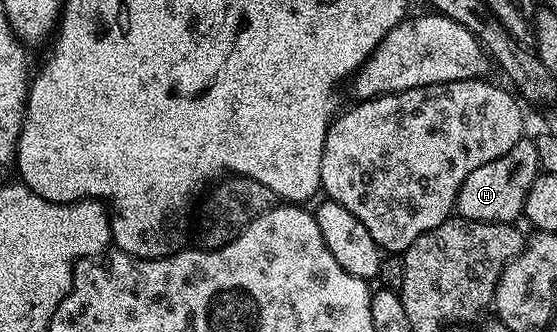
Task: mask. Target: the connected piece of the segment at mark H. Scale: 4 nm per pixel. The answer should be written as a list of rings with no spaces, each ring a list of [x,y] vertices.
[[[528,137],[521,139],[502,157],[486,161],[479,169],[474,169],[458,189],[455,214],[462,219],[482,221],[483,223],[517,222],[524,214],[524,202],[530,193],[530,185],[541,174],[540,158],[535,142]]]

